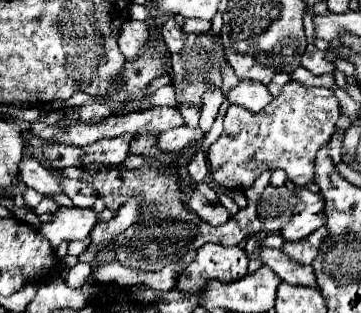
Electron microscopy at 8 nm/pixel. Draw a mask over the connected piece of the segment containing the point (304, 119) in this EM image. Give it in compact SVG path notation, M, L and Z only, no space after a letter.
M290 81L290 85L286 85L282 89L282 93L278 97L274 97L274 101L262 113L250 113L244 107L230 105L226 115L224 115L224 133L222 133L222 137L208 149L208 163L210 163L212 177L224 189L232 189L232 187L248 189L248 187L254 185L254 181L264 171L282 169L282 171L286 171L288 179L296 187L306 187L306 185L314 183L314 157L316 157L316 151L334 133L334 125L336 125L338 117L340 117L338 99L334 97L334 93L330 89L306 87L298 81Z

